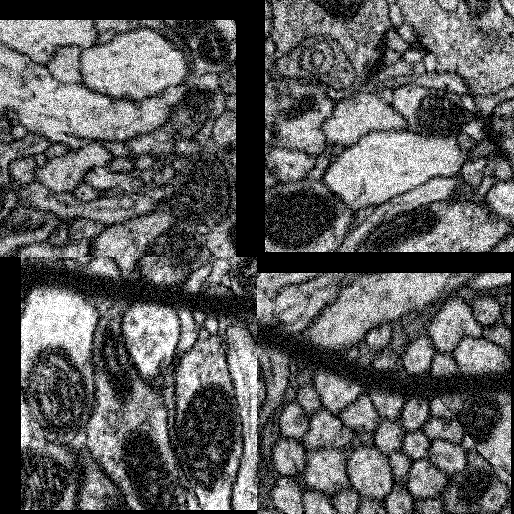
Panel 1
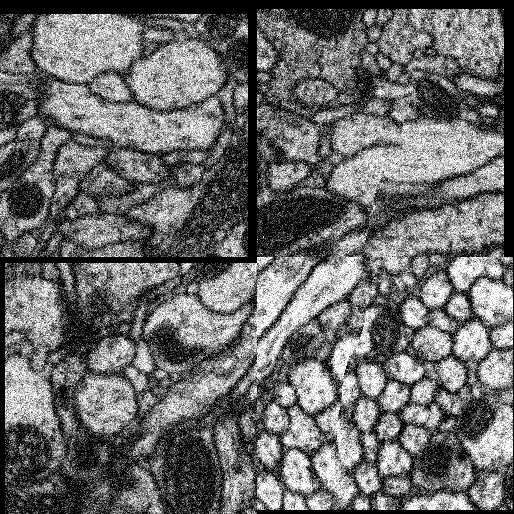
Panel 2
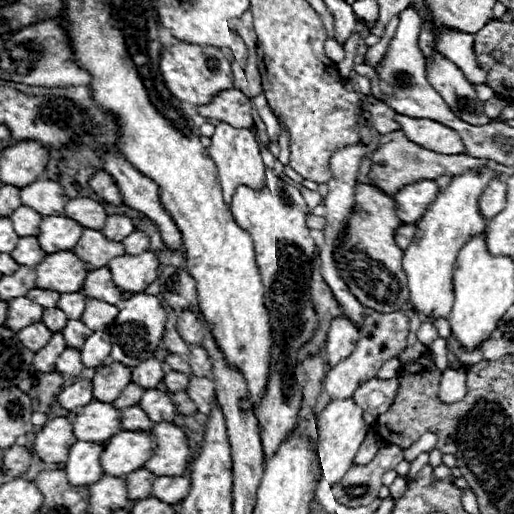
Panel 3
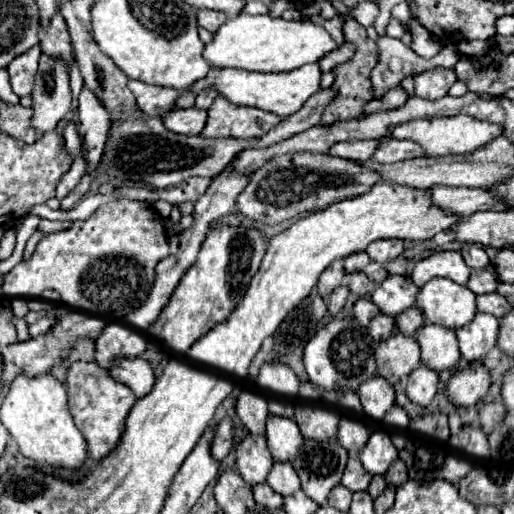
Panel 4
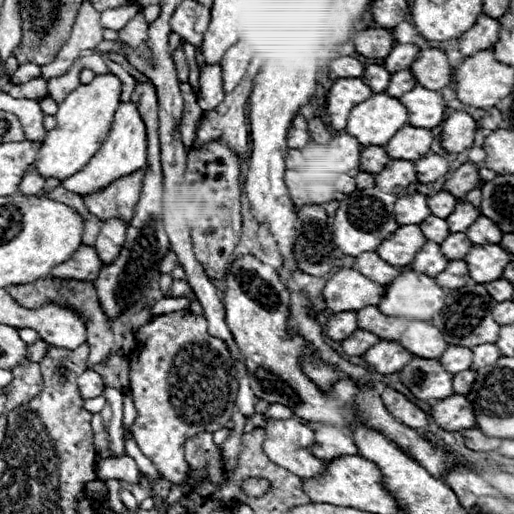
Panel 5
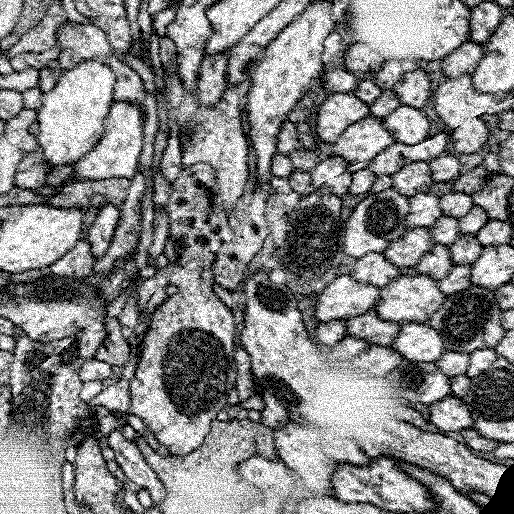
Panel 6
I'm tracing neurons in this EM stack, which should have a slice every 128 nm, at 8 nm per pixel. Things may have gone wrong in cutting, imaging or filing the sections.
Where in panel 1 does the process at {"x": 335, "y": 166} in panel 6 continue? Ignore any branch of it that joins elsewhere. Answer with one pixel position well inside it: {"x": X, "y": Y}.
{"x": 418, "y": 356}

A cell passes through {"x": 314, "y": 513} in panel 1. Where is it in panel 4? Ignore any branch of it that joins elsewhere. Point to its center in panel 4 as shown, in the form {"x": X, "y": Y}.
{"x": 284, "y": 479}

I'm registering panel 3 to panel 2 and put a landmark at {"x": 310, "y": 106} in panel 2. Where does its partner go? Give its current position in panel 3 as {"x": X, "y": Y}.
{"x": 399, "y": 378}

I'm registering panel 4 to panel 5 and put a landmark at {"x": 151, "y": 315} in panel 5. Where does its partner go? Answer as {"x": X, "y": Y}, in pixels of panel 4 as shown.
{"x": 150, "y": 194}

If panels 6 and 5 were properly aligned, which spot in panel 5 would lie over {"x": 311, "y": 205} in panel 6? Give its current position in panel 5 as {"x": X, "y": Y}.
{"x": 289, "y": 210}

